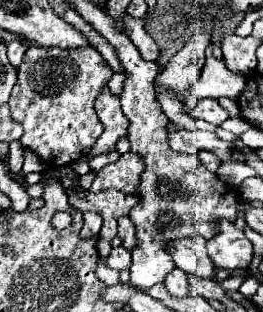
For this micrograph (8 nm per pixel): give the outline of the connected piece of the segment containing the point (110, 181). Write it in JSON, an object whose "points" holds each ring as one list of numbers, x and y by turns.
{"points":[[127,152,117,162,101,168,89,188,89,192,101,190,121,190,125,194,137,194,141,184,141,174,145,170,145,162,141,156]]}

